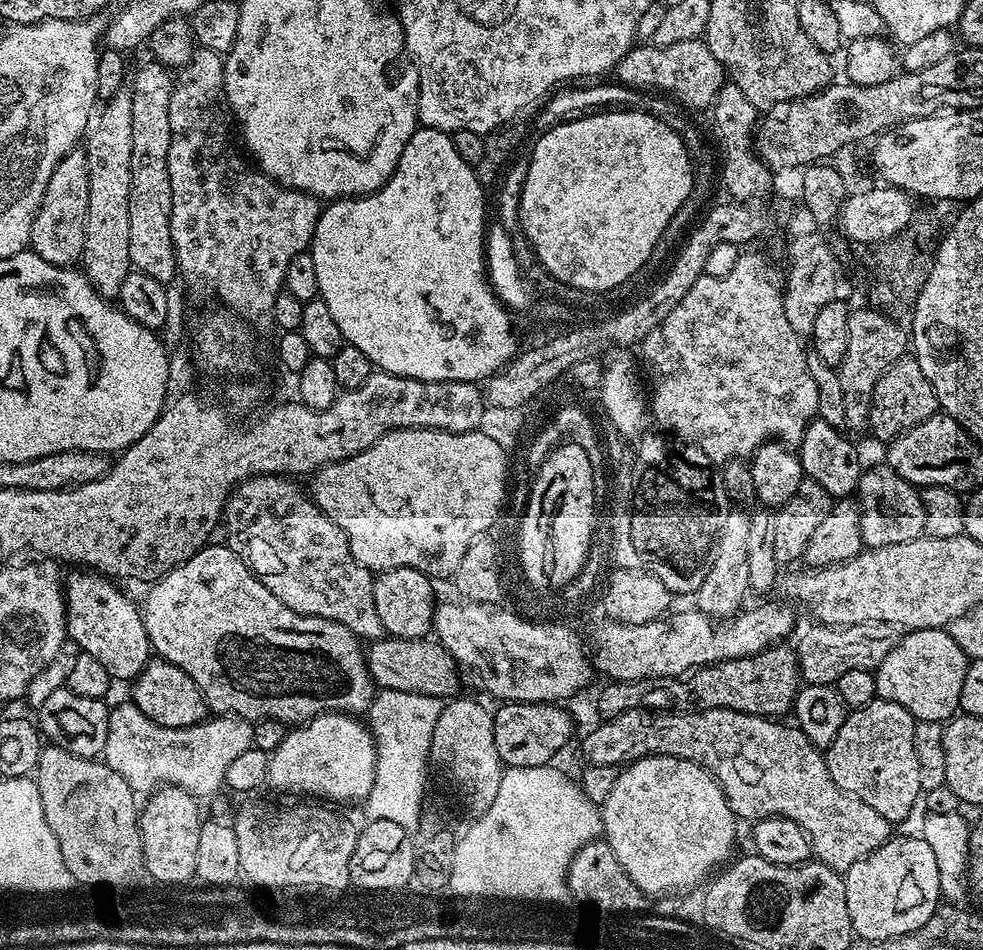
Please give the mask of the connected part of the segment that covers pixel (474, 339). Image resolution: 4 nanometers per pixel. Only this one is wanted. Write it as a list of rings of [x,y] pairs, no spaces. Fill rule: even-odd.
[[[420,126],[410,138],[410,142],[406,142],[406,150],[402,150],[394,174],[382,187],[367,196],[331,201],[321,211],[310,249],[314,258],[314,270],[318,274],[319,299],[324,300],[326,306],[330,306],[330,315],[333,316],[334,322],[338,322],[338,330],[342,330],[345,341],[358,346],[358,350],[362,350],[362,354],[366,354],[366,358],[370,358],[372,365],[379,371],[395,376],[409,376],[415,380],[484,382],[488,377],[495,376],[497,372],[507,368],[517,355],[518,336],[509,334],[508,320],[504,320],[504,312],[496,308],[496,300],[488,296],[488,288],[484,288],[480,277],[480,207],[486,203],[486,197],[479,178],[481,179],[477,169],[462,162],[458,150],[454,150],[454,142],[449,133]]]

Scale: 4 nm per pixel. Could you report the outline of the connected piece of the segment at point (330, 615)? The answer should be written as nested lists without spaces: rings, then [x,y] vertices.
[[[252,476],[240,481],[224,503],[222,524],[228,527],[227,547],[232,548],[238,559],[264,583],[266,590],[290,606],[290,610],[338,622],[364,642],[385,639],[378,610],[374,610],[373,573],[353,558],[344,531],[296,484],[299,483],[287,476]]]

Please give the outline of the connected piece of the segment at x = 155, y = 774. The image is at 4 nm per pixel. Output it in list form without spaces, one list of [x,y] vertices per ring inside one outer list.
[[[131,702],[125,704],[112,704],[108,710],[108,729],[106,730],[106,746],[102,753],[102,759],[131,786],[137,794],[148,794],[161,786],[181,788],[197,798],[212,796],[216,791],[224,788],[226,769],[252,746],[253,725],[243,716],[231,714],[216,714],[211,718],[205,718],[194,726],[185,728],[167,728],[158,726],[138,706]]]

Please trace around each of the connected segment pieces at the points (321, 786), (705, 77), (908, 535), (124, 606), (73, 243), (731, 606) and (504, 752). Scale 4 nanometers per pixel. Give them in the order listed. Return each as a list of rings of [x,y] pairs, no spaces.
[[[325,712],[293,727],[282,744],[270,753],[267,787],[280,792],[301,792],[304,798],[364,802],[370,786],[374,786],[375,773],[376,743],[372,729],[355,715]]]
[[[703,39],[699,40],[691,40],[690,42],[674,42],[674,46],[662,46],[661,48],[657,46],[657,44],[651,42],[641,43],[639,46],[632,47],[629,52],[627,52],[622,59],[618,61],[614,69],[614,76],[621,85],[625,85],[633,90],[643,90],[642,88],[657,88],[655,90],[660,94],[667,94],[669,97],[675,98],[685,109],[690,110],[690,108],[704,108],[704,110],[711,109],[716,95],[718,94],[718,90],[726,83],[726,70],[723,66],[718,62],[718,58],[714,58],[714,54],[710,54],[710,50],[708,49],[707,43]]]
[[[887,466],[865,467],[861,471],[858,503],[865,549],[894,546],[918,540],[924,535],[924,511],[920,493],[921,489],[917,485],[906,482],[906,478]]]
[[[76,570],[64,584],[64,622],[67,639],[74,641],[81,652],[98,658],[113,681],[135,681],[153,655],[152,643],[146,634],[141,609],[123,592],[115,588],[109,577],[95,570]]]
[[[77,146],[64,155],[54,174],[50,174],[50,182],[46,182],[46,194],[42,194],[42,202],[30,230],[30,251],[38,254],[42,262],[50,262],[59,268],[75,265],[84,255],[86,210],[89,206],[88,163],[83,147]]]
[[[730,510],[726,514],[721,533],[718,534],[718,546],[714,550],[714,562],[710,562],[710,570],[702,581],[700,589],[694,593],[695,607],[705,616],[713,620],[727,620],[745,607],[744,599],[750,596],[748,583],[748,539],[750,539],[750,515],[747,511]]]
[[[504,702],[493,711],[494,750],[509,768],[543,768],[568,744],[572,736],[572,720],[567,707],[555,704],[514,704]]]

